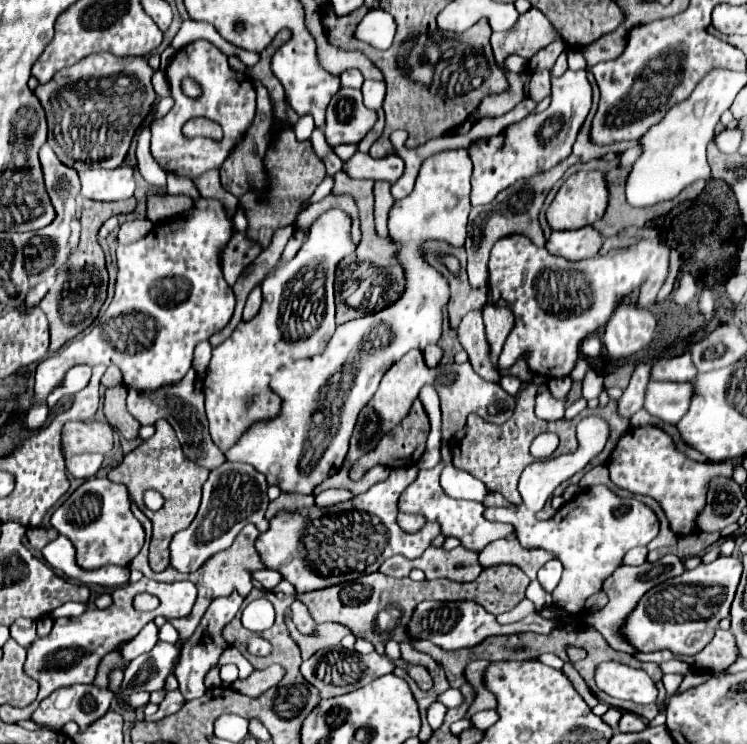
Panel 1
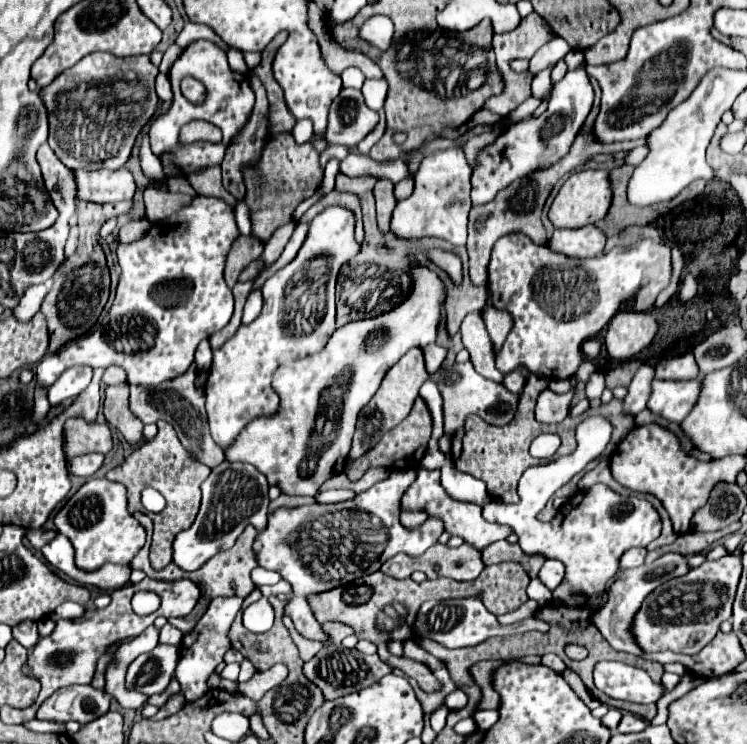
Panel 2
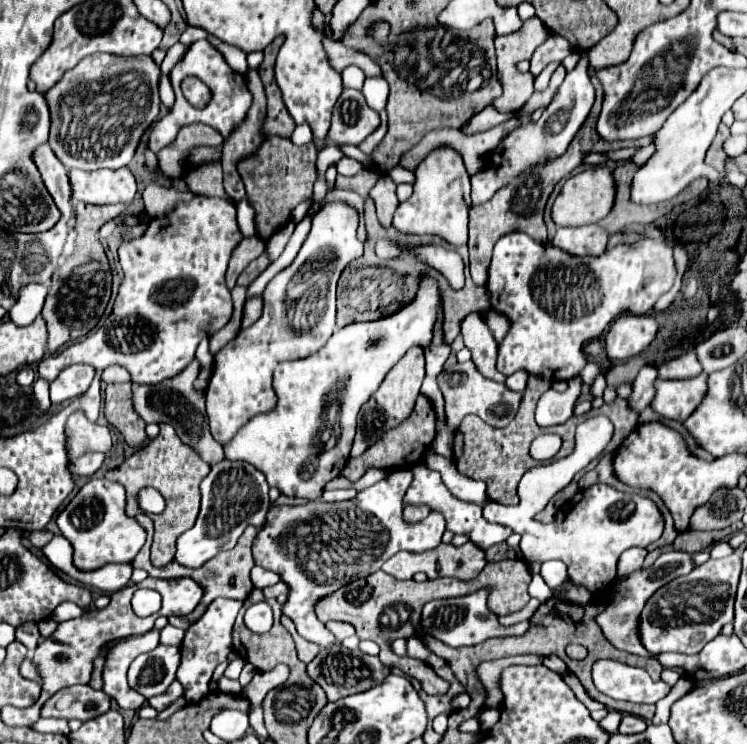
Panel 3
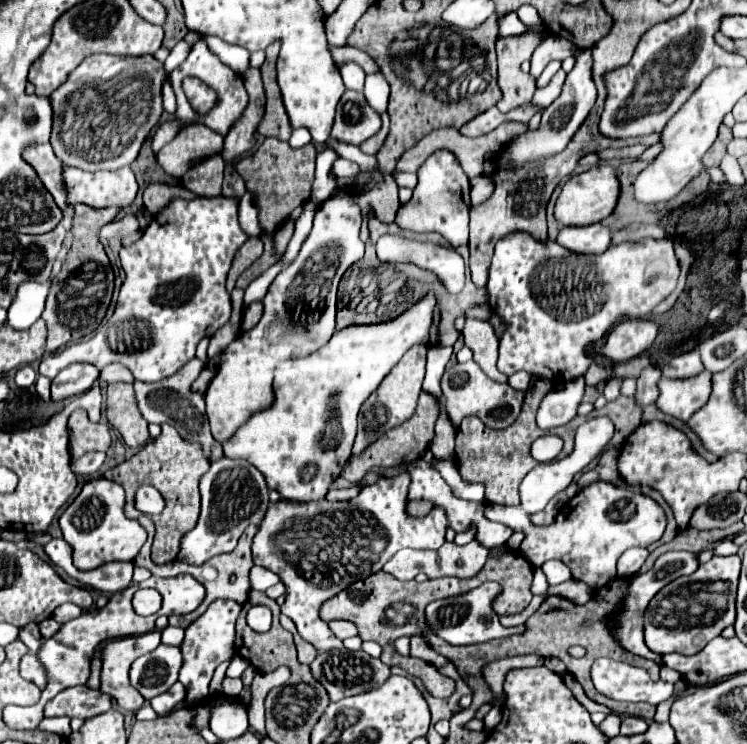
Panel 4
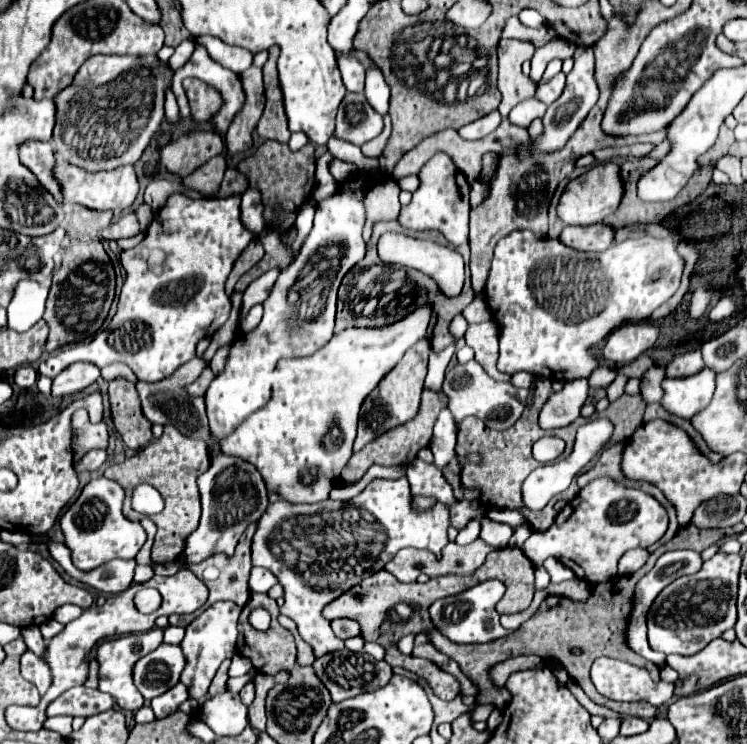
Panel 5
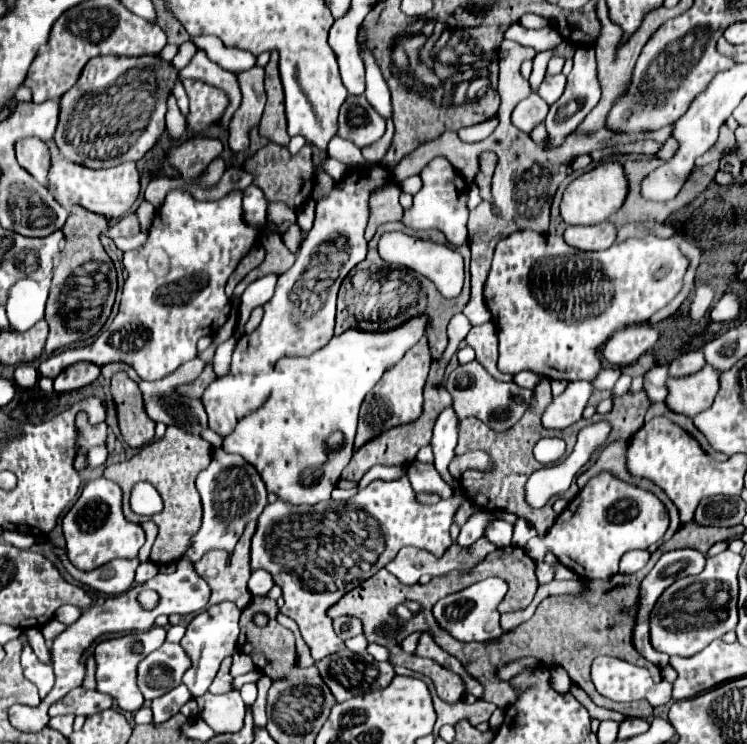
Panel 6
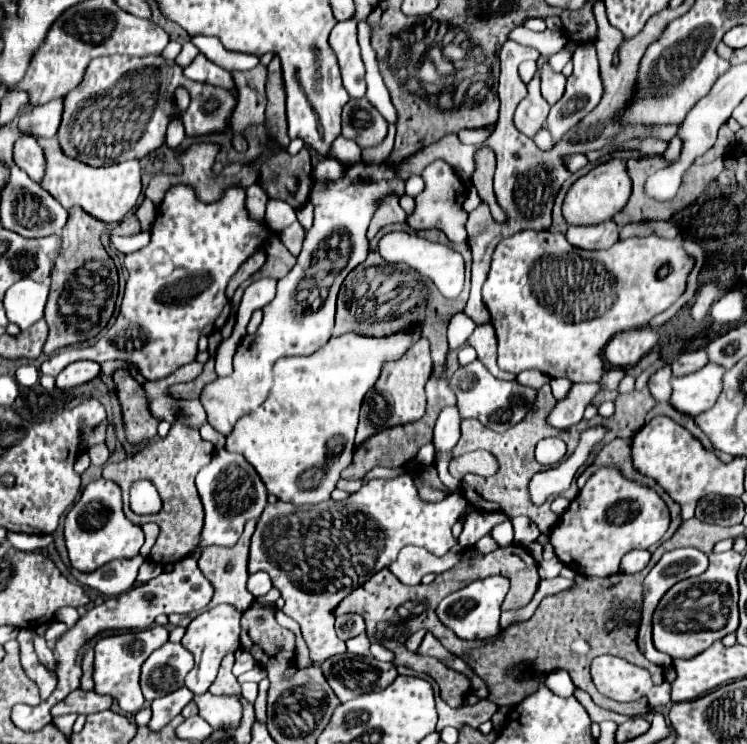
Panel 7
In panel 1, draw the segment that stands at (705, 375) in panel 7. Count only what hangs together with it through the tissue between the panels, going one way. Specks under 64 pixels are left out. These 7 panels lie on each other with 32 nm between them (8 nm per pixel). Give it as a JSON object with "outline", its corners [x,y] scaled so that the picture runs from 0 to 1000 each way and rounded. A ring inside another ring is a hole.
{"outline":[[[867,513],[862,551],[892,570],[905,570],[918,554],[926,532],[926,516],[916,513]]]}

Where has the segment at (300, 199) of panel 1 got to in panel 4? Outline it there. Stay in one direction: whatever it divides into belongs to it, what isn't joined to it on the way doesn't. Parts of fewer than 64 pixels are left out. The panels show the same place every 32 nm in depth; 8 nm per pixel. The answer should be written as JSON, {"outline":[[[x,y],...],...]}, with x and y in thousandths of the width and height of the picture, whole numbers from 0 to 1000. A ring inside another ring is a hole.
{"outline":[[[356,185],[340,207],[324,212],[316,220],[316,228],[324,234],[329,245],[329,255],[340,263],[340,274],[345,280],[345,293],[348,293],[348,306],[353,312],[348,319],[355,319],[349,320],[353,328],[351,344],[335,360],[329,360],[329,366],[324,366],[321,379],[319,379],[321,384],[329,387],[340,374],[345,374],[356,363],[351,359],[360,360],[373,349],[375,344],[365,337],[367,313],[364,312],[375,304],[375,298],[386,293],[391,280],[396,280],[399,274],[415,266],[418,242],[420,242],[420,218],[423,218],[423,199],[418,191],[404,199],[391,199],[386,191],[378,191],[372,185]]]}

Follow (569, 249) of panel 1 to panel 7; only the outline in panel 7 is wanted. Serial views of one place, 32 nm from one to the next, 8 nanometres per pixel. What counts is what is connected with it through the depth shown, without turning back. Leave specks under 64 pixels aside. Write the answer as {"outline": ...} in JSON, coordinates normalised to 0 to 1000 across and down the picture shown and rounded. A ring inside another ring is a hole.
{"outline":[[[822,296],[795,304],[760,304],[758,323],[779,336],[809,336],[827,325],[827,304]]]}

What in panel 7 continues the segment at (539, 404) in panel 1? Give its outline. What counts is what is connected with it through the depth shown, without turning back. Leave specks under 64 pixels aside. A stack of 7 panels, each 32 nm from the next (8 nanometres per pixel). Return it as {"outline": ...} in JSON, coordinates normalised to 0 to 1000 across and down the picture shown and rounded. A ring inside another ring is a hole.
{"outline":[[[801,515],[766,516],[760,530],[752,538],[744,538],[742,548],[736,551],[731,567],[742,575],[763,575],[779,565],[782,548],[793,538],[793,532],[803,524]]]}

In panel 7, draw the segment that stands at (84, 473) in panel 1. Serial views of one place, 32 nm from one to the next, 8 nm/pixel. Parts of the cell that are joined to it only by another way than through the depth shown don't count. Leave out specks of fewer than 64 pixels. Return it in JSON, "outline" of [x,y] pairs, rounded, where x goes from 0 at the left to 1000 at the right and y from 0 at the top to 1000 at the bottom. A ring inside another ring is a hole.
{"outline":[[[142,597],[123,599],[123,602],[118,605],[118,613],[120,613],[120,618],[123,618],[126,626],[139,626],[142,618],[145,618],[145,602],[142,602]]]}

